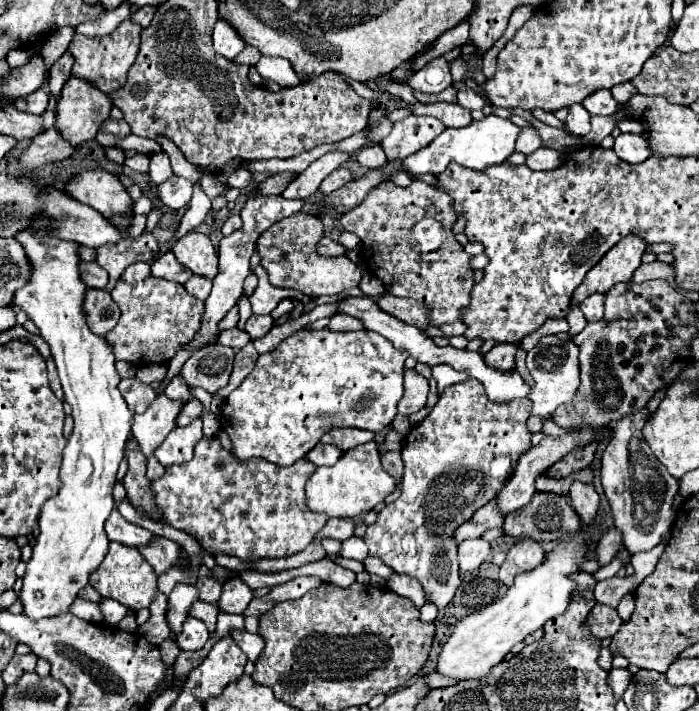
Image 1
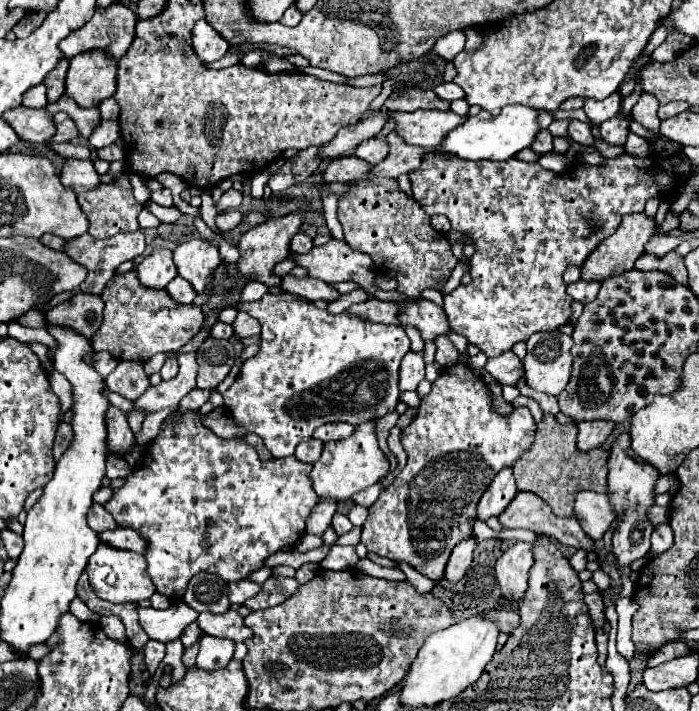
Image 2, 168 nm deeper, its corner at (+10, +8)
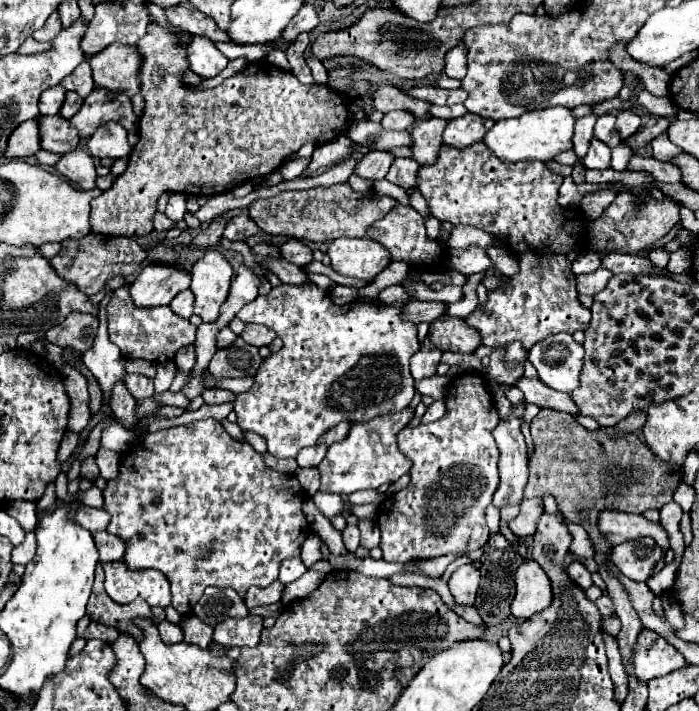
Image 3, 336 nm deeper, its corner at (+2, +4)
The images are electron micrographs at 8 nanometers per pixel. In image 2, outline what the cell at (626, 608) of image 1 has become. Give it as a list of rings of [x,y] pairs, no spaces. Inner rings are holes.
[[[622,432],[614,440],[614,444],[610,448],[610,456],[608,456],[608,500],[616,512],[616,518],[622,516],[622,522],[612,532],[612,554],[616,556],[618,570],[622,576],[622,589],[618,598],[633,595],[635,586],[628,578],[630,576],[628,566],[636,558],[646,556],[650,550],[650,534],[652,534],[654,526],[648,518],[648,510],[650,510],[650,506],[654,506],[654,486],[656,486],[656,480],[660,476],[660,472],[652,464],[634,460],[628,454],[628,450],[630,450],[630,434]]]

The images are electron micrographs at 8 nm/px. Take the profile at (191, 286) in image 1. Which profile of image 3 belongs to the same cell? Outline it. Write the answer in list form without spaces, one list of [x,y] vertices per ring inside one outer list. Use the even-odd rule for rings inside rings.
[[[190,290],[180,292],[180,294],[170,302],[170,310],[172,310],[174,314],[186,318],[186,320],[192,316],[192,310],[194,310],[192,306],[194,306],[194,296],[192,296]]]

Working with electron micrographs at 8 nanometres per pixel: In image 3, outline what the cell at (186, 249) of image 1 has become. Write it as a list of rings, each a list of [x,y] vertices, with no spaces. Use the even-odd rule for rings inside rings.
[[[206,250],[204,258],[194,264],[190,284],[194,294],[194,314],[204,322],[218,320],[220,306],[228,298],[232,274],[232,266],[216,250]]]

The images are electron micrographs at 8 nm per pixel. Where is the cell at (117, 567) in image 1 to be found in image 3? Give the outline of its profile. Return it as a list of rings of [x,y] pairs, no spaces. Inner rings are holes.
[[[120,562],[102,564],[106,572],[106,592],[118,604],[130,604],[136,598],[144,598],[150,606],[170,606],[172,594],[168,580],[158,570],[134,570],[130,572]]]

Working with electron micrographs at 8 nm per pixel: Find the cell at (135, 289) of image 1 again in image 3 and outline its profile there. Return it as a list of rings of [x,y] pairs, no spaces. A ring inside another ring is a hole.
[[[128,286],[114,290],[110,302],[106,304],[106,310],[108,310],[110,342],[114,342],[122,350],[122,354],[130,360],[142,358],[148,362],[164,364],[168,360],[174,360],[176,352],[192,344],[196,336],[196,326],[192,326],[186,318],[180,318],[174,312],[170,312],[168,306],[166,308],[134,308],[134,304],[130,304]]]

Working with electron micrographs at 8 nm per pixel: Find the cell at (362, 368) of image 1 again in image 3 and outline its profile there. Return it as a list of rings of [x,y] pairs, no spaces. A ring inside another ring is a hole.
[[[278,284],[274,286],[266,296],[258,296],[256,300],[248,302],[246,306],[242,306],[238,310],[238,318],[242,322],[254,322],[254,324],[264,324],[268,328],[272,328],[284,342],[284,348],[278,352],[278,354],[272,354],[268,356],[264,362],[262,362],[262,368],[258,370],[256,378],[254,378],[254,384],[248,392],[242,392],[236,396],[234,400],[234,412],[238,416],[236,424],[244,430],[244,432],[254,432],[258,436],[262,436],[268,444],[268,452],[276,458],[292,458],[296,456],[302,448],[306,446],[314,446],[320,438],[320,434],[324,434],[328,428],[332,428],[334,424],[346,420],[346,422],[366,422],[374,416],[380,416],[384,412],[398,412],[402,408],[406,408],[414,394],[416,394],[416,388],[414,388],[414,378],[410,374],[410,358],[414,352],[418,352],[420,344],[418,344],[418,336],[416,336],[416,324],[414,322],[408,322],[408,320],[402,320],[402,308],[406,304],[404,302],[394,302],[394,304],[384,304],[384,302],[366,302],[366,300],[354,300],[354,302],[348,302],[348,304],[334,304],[330,294],[322,288],[318,288],[316,284]]]

